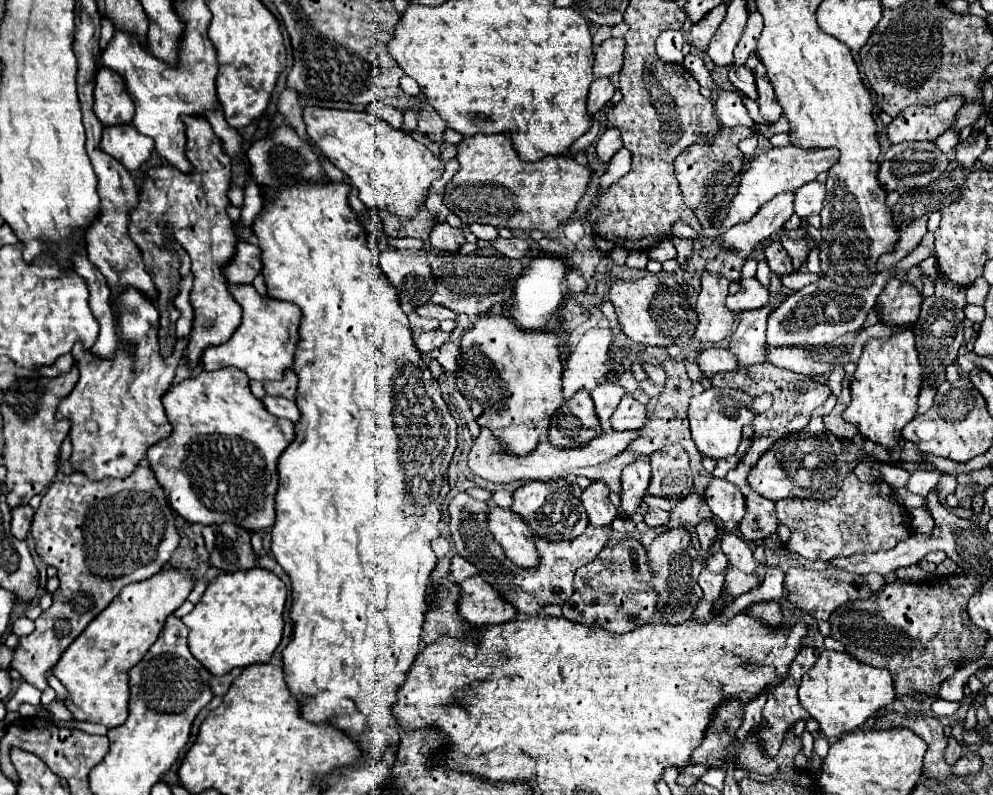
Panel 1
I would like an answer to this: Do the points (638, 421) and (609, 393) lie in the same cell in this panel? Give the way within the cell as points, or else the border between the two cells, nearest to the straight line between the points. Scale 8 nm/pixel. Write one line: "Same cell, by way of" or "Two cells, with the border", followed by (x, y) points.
Two cells, with the border (611, 429), (610, 418), (612, 417), (614, 410), (616, 410), (616, 408), (618, 407), (618, 404), (620, 404), (621, 399), (627, 396), (627, 393)

